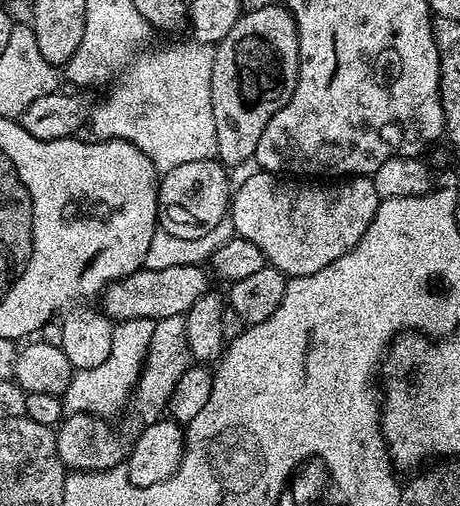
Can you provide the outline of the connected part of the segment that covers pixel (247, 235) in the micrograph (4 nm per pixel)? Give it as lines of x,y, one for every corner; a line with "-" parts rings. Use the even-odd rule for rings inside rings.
254,171
232,193
228,216
234,224
235,234
254,243
265,260
273,268
285,273
287,278
312,275
328,267
328,263
340,259
340,255
352,251
352,247
360,243
364,231
368,231
378,210
380,198
369,176
354,175
337,183
326,183
330,185
314,184
318,183
306,179
287,179
277,173

